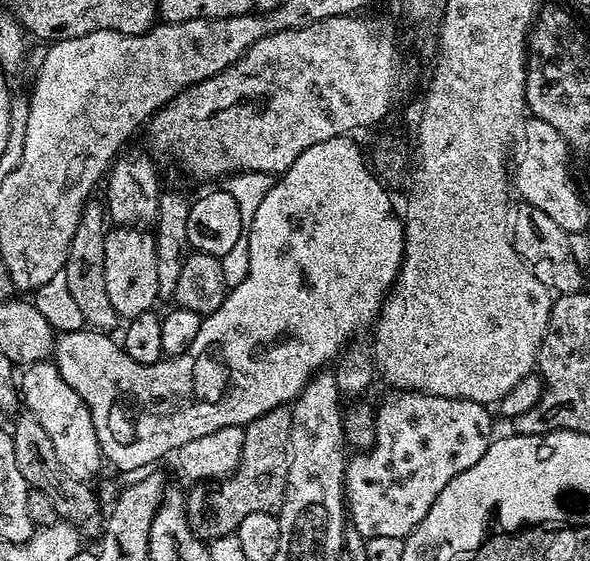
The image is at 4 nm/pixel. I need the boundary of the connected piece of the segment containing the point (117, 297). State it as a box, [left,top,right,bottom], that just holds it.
[104,226,159,318]

